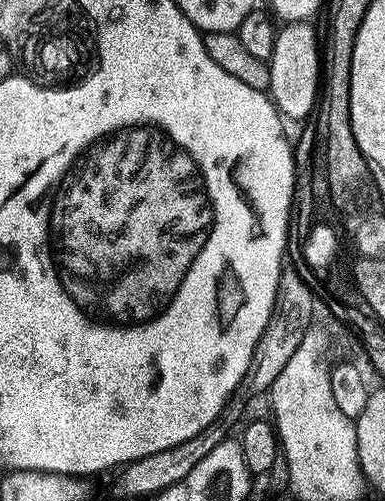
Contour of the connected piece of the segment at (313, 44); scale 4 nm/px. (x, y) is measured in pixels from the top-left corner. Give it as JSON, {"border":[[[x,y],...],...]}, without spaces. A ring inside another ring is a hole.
{"border":[[[311,21],[289,22],[281,25],[275,35],[272,56],[268,62],[270,84],[267,93],[285,119],[307,119],[315,111],[312,109],[318,106],[318,95],[322,90],[322,50],[312,25]]]}

